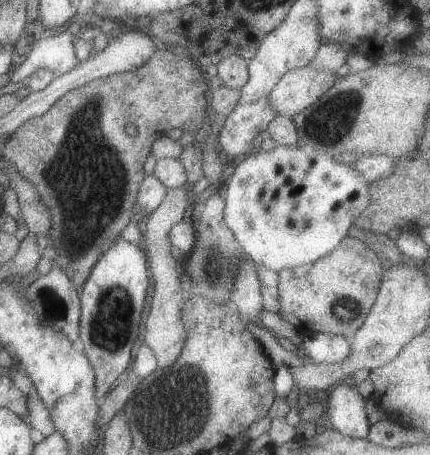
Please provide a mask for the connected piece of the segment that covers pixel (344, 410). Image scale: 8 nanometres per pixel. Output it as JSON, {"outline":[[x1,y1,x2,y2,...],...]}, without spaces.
{"outline":[[352,381,342,382,330,389,327,405,333,429,337,429,338,432,344,433,349,438,369,439,371,425,365,408,366,399,359,394]]}

